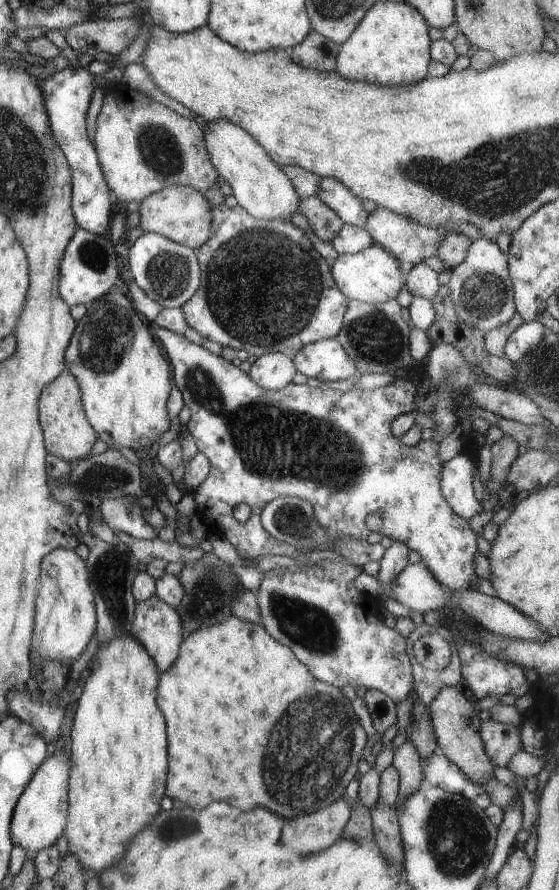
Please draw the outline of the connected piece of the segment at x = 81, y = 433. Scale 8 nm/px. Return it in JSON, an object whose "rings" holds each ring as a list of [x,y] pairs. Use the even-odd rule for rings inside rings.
{"rings":[[[68,370],[49,383],[39,398],[39,422],[43,427],[47,452],[66,462],[75,462],[90,455],[90,450],[98,436],[90,426],[88,416],[84,412],[81,390],[78,381]]]}

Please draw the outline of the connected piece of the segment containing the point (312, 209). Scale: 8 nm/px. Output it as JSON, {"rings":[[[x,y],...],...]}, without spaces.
{"rings":[[[316,195],[300,200],[298,208],[299,212],[306,216],[310,230],[320,240],[332,242],[344,226],[343,220],[336,214],[336,211]]]}

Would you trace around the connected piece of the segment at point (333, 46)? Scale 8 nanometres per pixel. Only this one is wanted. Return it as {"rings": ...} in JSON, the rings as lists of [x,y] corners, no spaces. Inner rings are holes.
{"rings":[[[310,32],[304,42],[290,51],[292,62],[304,68],[314,68],[318,72],[332,72],[336,68],[336,57],[340,54],[341,45]]]}

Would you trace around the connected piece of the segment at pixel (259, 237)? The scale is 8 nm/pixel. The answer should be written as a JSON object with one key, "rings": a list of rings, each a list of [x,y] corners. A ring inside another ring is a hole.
{"rings":[[[223,203],[212,209],[212,234],[210,234],[210,238],[195,250],[201,268],[201,280],[196,294],[181,306],[181,310],[188,326],[194,328],[205,340],[221,344],[223,347],[234,348],[234,350],[246,350],[250,356],[254,354],[254,356],[260,357],[269,351],[280,352],[293,359],[294,355],[310,342],[334,338],[342,330],[349,298],[344,296],[338,288],[334,276],[332,276],[331,262],[312,246],[308,234],[292,223],[290,219],[268,218],[268,220],[260,220],[260,218],[254,218],[252,214],[248,214],[240,205],[230,208]]]}

